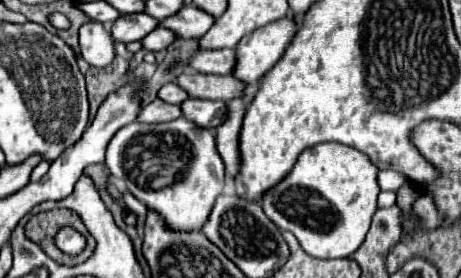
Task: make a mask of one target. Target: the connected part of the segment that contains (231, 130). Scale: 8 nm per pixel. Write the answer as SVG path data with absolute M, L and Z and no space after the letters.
M249 85L247 87L247 95L243 95L243 99L233 99L231 103L227 103L227 109L231 111L227 123L223 123L217 131L217 151L227 167L227 175L231 175L231 179L237 175L239 169L239 147L237 147L237 135L239 135L239 127L243 121L243 111L247 109L247 105L251 103L251 99L257 93L257 85Z

